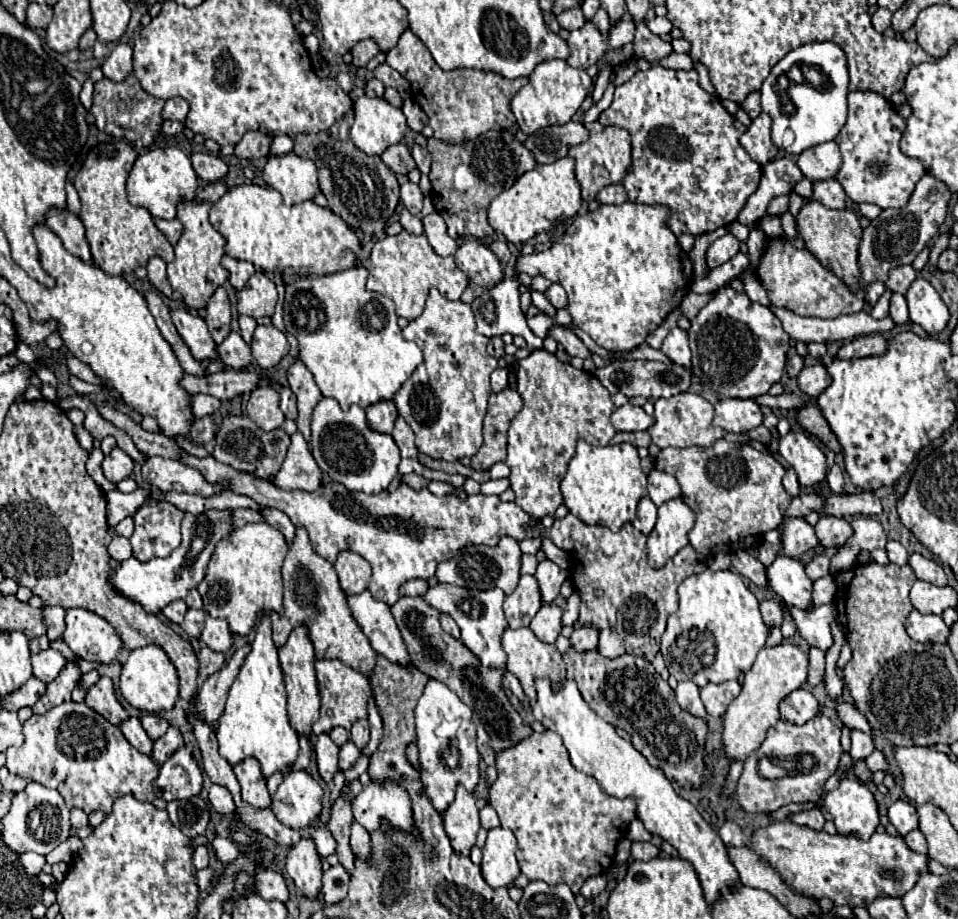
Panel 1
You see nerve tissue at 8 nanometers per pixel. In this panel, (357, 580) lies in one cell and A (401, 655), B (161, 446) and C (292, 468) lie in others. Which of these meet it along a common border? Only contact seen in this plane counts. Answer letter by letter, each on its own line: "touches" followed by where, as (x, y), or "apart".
A: touches (357, 593)
B: touches (359, 555)
C: apart

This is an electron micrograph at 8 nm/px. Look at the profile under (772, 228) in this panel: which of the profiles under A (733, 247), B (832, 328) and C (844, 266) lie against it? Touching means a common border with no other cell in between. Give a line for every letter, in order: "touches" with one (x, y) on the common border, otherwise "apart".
A: apart
B: touches (814, 315)
C: touches (832, 272)

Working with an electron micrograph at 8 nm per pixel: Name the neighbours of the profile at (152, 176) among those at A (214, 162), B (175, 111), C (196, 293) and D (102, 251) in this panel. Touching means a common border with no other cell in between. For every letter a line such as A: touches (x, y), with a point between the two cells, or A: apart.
A: touches (193, 168)
B: apart
C: touches (178, 203)
D: touches (127, 196)

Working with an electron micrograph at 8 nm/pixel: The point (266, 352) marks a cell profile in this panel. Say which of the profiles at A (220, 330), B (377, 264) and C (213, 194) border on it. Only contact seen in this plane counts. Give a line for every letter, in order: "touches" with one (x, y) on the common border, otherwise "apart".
A: apart
B: apart
C: apart

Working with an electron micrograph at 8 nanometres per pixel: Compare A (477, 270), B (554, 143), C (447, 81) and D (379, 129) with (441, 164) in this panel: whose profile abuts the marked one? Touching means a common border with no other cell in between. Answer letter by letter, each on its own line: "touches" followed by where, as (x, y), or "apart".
A: touches (472, 238)
B: touches (531, 152)
C: touches (468, 139)
D: apart

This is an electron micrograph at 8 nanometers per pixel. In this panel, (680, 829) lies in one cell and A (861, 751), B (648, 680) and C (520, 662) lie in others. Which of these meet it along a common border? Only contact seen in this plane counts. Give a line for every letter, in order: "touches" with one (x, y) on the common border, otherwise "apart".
A: apart
B: touches (588, 703)
C: touches (543, 677)

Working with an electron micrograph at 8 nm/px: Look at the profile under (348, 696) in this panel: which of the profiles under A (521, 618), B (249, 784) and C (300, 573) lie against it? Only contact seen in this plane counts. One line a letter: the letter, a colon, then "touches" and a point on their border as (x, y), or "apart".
A: apart
B: apart
C: touches (344, 663)

